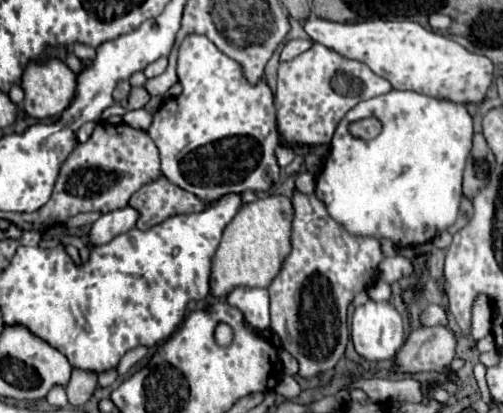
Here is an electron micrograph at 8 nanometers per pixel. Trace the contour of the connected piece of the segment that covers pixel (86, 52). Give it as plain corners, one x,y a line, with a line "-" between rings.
75,43
74,54
83,62
90,62
95,56
95,49
84,44

